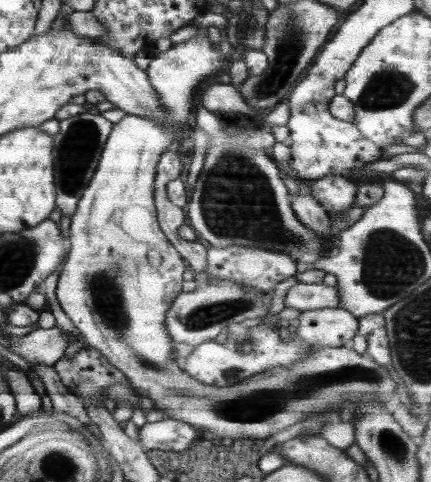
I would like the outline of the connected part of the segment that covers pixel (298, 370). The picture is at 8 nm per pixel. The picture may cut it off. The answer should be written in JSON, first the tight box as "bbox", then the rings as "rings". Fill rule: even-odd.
{"bbox":[56,27,395,441],"rings":[[[201,27],[201,35],[195,35],[188,42],[172,44],[167,52],[157,54],[151,58],[146,71],[153,88],[161,96],[163,112],[169,114],[169,125],[151,119],[126,113],[125,117],[113,125],[111,134],[103,147],[99,164],[90,184],[85,188],[83,196],[75,213],[71,217],[70,236],[72,248],[69,252],[63,270],[59,274],[56,296],[61,309],[71,319],[77,330],[83,335],[86,344],[95,348],[105,356],[107,362],[123,372],[128,385],[140,391],[142,397],[150,398],[155,403],[155,409],[160,411],[166,419],[179,420],[200,430],[209,430],[217,436],[231,436],[233,441],[245,438],[265,438],[277,435],[287,428],[295,427],[301,420],[338,406],[345,402],[394,404],[395,380],[389,376],[385,366],[379,366],[369,356],[363,356],[355,350],[341,347],[319,347],[311,350],[307,358],[297,360],[291,368],[271,368],[261,374],[245,380],[245,383],[229,387],[215,387],[202,384],[201,381],[189,375],[185,368],[175,361],[173,339],[165,327],[165,318],[168,316],[171,302],[181,292],[181,274],[185,272],[187,262],[181,262],[182,256],[169,240],[161,234],[157,224],[157,213],[153,206],[153,180],[157,174],[157,164],[161,154],[173,142],[173,132],[193,112],[195,96],[203,82],[209,82],[221,70],[223,54],[207,37],[207,27]],[[123,212],[139,212],[143,216],[153,216],[153,242],[137,242],[129,236],[121,226]],[[157,250],[161,256],[161,263],[153,267],[147,254]]]}

